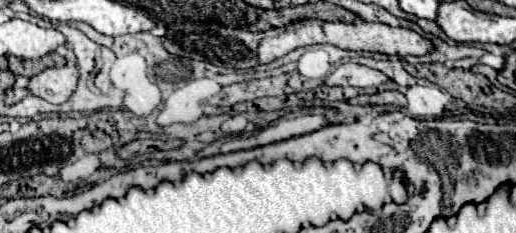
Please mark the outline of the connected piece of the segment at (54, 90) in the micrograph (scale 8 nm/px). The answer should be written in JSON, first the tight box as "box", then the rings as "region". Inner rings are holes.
{"box":[28,66,78,104],"region":[[[64,66],[64,68],[48,68],[38,76],[30,78],[28,90],[50,104],[66,102],[78,86],[78,68]]]}

